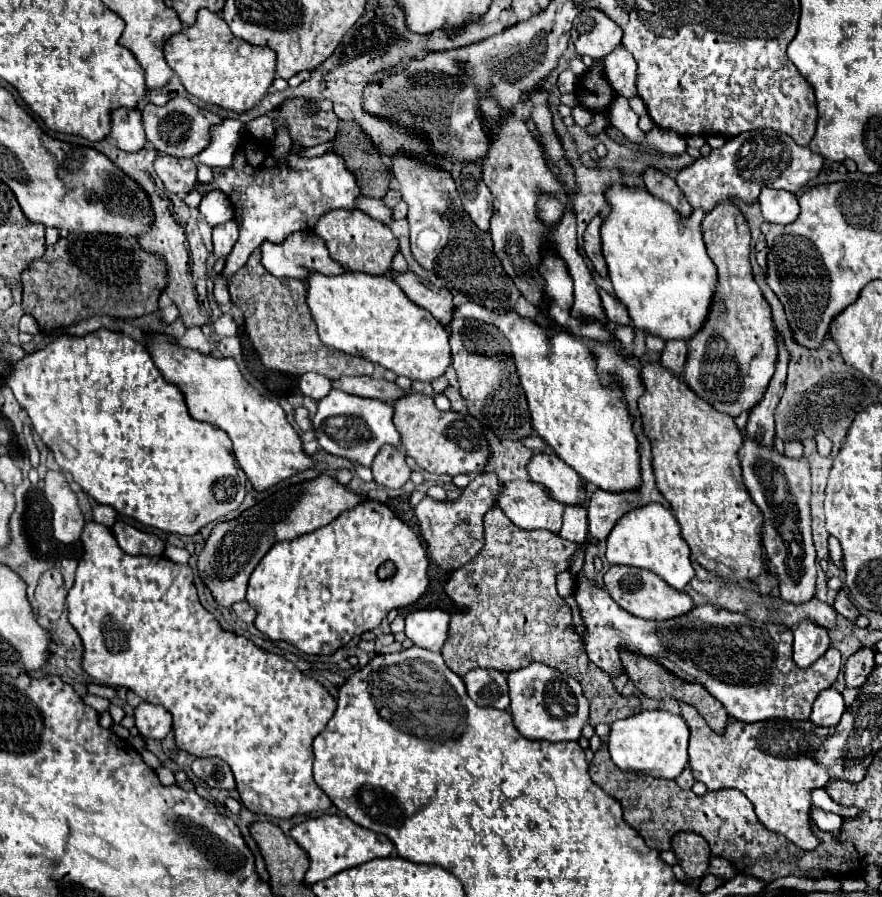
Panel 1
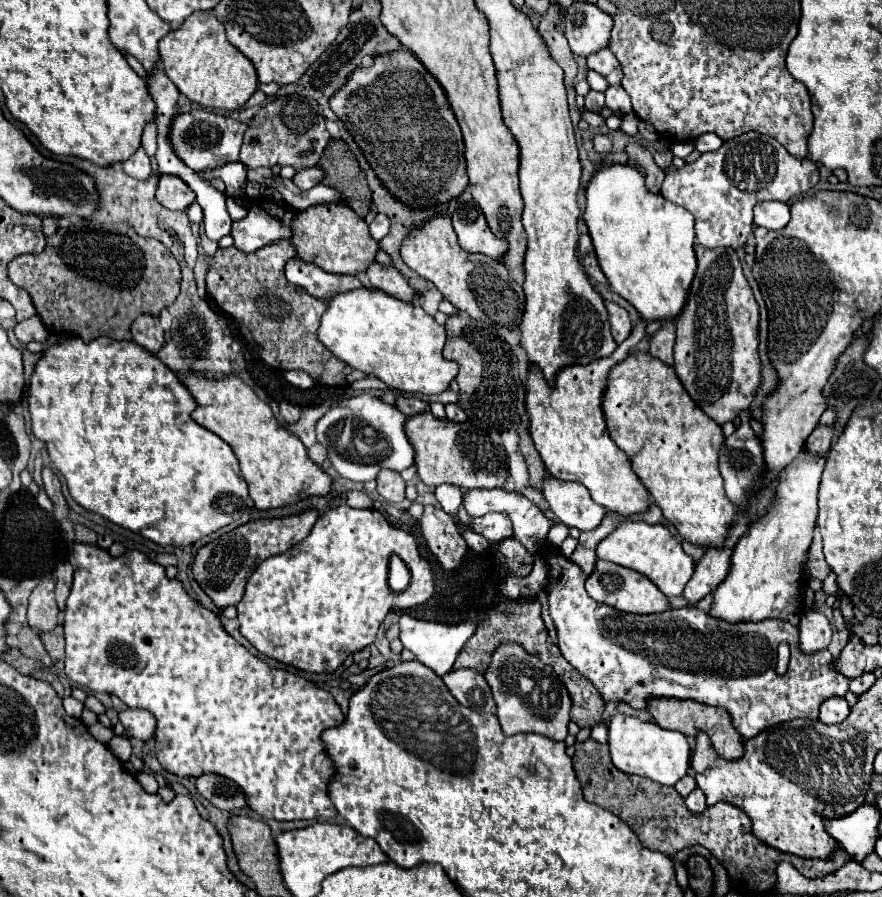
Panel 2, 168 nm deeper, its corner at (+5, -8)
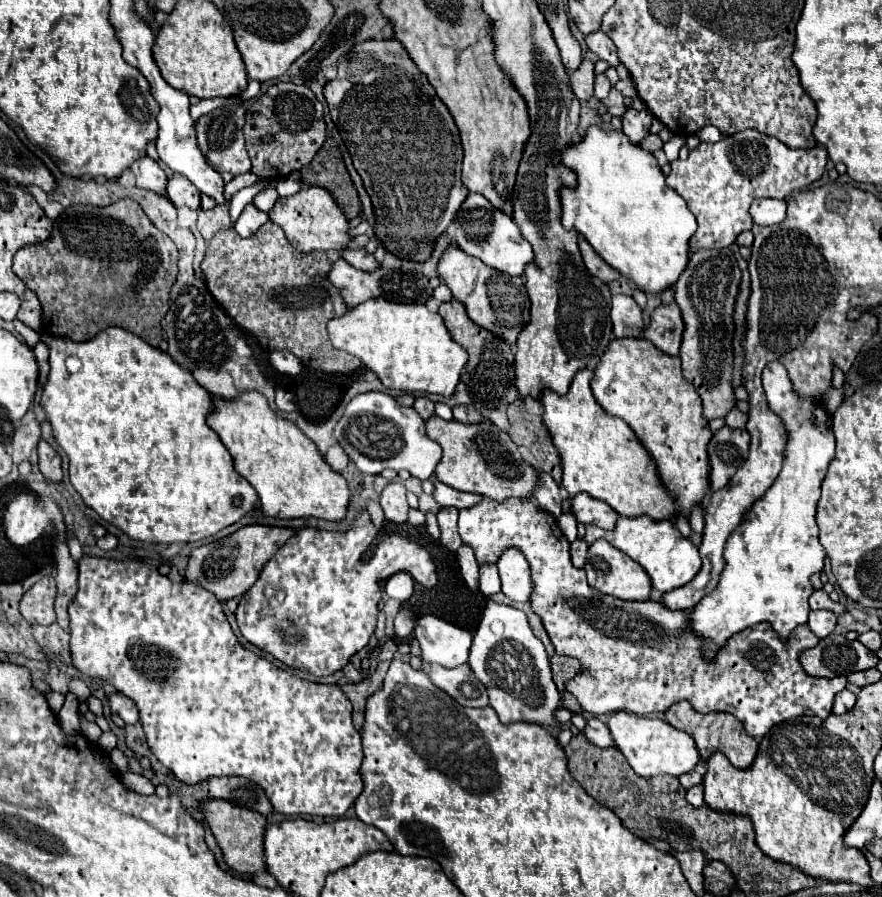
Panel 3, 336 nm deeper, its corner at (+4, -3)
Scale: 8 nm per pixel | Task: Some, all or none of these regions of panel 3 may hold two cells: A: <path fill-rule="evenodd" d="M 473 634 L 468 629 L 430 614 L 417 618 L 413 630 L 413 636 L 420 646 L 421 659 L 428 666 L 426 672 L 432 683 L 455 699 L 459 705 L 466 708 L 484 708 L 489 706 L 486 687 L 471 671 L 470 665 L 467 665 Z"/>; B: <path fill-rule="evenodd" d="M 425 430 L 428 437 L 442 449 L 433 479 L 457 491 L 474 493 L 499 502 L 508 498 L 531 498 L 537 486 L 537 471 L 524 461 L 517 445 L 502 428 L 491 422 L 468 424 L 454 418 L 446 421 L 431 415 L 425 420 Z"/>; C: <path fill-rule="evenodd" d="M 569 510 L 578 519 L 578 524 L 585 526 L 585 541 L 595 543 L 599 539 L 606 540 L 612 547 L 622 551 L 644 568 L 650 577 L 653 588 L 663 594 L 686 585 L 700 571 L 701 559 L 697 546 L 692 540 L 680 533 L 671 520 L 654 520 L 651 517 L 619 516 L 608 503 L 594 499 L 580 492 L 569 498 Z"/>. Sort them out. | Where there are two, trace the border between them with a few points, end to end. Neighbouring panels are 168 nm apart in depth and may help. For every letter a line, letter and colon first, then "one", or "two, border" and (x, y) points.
A: two, border (466, 664), (459, 664), (451, 668), (439, 664), (431, 664), (428, 667)
B: one
C: two, border (618, 515), (612, 529), (603, 529), (594, 524), (587, 524), (585, 526)

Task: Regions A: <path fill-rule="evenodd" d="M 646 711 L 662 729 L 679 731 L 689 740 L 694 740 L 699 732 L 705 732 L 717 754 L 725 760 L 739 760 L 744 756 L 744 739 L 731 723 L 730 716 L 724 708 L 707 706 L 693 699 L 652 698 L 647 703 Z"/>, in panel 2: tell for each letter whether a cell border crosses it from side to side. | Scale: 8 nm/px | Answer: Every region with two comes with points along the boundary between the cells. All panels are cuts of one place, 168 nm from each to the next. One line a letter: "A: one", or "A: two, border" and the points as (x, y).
A: one

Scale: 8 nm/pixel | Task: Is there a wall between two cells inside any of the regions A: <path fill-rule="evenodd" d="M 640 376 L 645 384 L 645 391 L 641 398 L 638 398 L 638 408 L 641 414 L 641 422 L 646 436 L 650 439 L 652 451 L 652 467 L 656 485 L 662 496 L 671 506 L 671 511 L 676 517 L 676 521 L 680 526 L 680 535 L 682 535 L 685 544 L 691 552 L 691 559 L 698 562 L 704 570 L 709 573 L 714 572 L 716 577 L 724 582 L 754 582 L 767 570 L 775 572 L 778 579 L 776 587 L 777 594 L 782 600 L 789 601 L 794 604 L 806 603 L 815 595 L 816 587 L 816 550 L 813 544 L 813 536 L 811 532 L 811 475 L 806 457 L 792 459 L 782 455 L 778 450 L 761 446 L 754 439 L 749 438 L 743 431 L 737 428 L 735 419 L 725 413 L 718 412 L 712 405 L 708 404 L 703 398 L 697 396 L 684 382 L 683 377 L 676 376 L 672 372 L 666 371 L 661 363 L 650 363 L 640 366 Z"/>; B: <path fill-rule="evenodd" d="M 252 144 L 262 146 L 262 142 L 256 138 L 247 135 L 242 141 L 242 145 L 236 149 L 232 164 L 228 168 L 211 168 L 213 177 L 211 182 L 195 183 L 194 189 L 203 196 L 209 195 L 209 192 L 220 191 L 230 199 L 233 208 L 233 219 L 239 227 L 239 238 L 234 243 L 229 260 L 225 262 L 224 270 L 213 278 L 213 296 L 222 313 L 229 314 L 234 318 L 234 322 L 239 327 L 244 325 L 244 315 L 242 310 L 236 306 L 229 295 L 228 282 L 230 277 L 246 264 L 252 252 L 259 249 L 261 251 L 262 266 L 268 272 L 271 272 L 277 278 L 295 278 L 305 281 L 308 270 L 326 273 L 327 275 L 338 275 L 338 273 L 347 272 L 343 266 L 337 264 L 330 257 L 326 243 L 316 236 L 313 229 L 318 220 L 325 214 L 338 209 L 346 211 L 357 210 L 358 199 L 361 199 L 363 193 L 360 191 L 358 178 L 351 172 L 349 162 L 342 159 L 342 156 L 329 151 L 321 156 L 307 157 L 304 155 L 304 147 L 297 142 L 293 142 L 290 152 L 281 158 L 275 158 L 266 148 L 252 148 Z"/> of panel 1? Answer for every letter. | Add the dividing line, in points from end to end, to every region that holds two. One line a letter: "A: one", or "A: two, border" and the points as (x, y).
A: two, border (744, 434), (738, 451), (742, 482), (763, 515), (761, 542), (768, 569)
B: two, border (312, 231), (296, 231), (283, 240), (276, 242), (265, 240), (259, 248)

